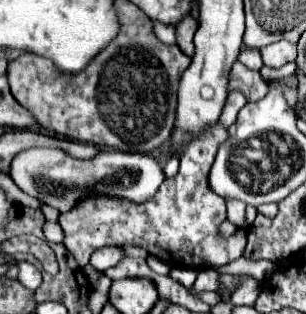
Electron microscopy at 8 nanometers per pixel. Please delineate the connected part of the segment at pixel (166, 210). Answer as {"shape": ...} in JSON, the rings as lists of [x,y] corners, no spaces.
{"shape":[[[210,126],[204,134],[186,144],[180,158],[180,172],[174,178],[166,178],[158,192],[144,204],[122,202],[120,198],[98,198],[90,196],[78,202],[78,206],[66,214],[60,214],[60,226],[64,230],[64,246],[76,258],[78,266],[84,268],[94,250],[104,246],[138,244],[152,256],[158,256],[168,266],[176,268],[192,266],[224,266],[242,256],[246,246],[246,234],[236,232],[230,238],[218,234],[218,226],[226,220],[224,200],[208,188],[208,172],[214,162],[214,154],[228,132],[222,126]]]}

